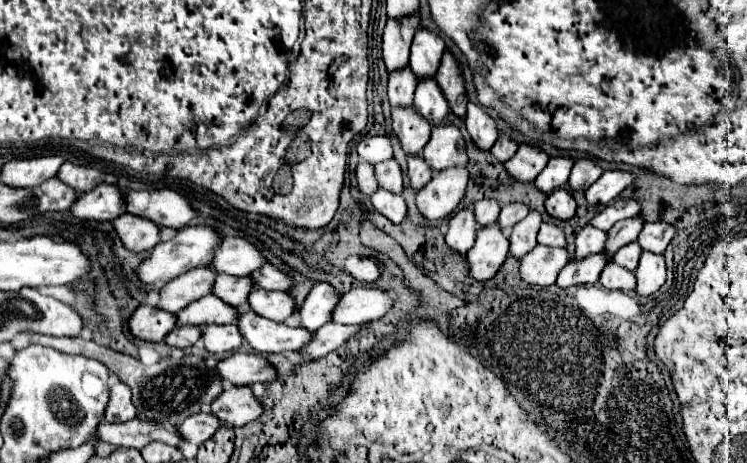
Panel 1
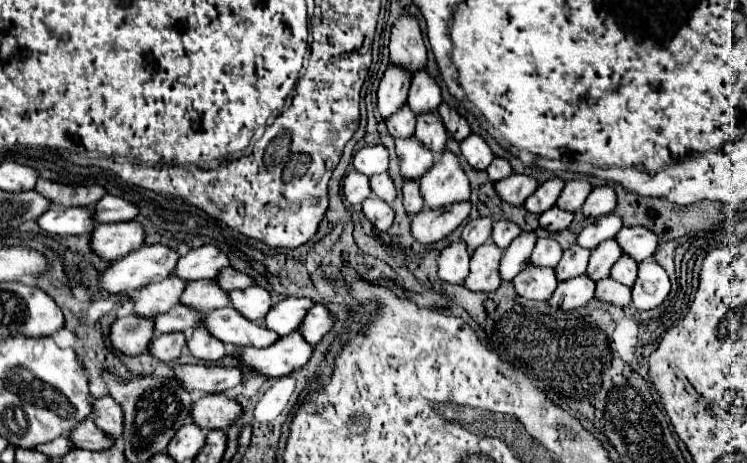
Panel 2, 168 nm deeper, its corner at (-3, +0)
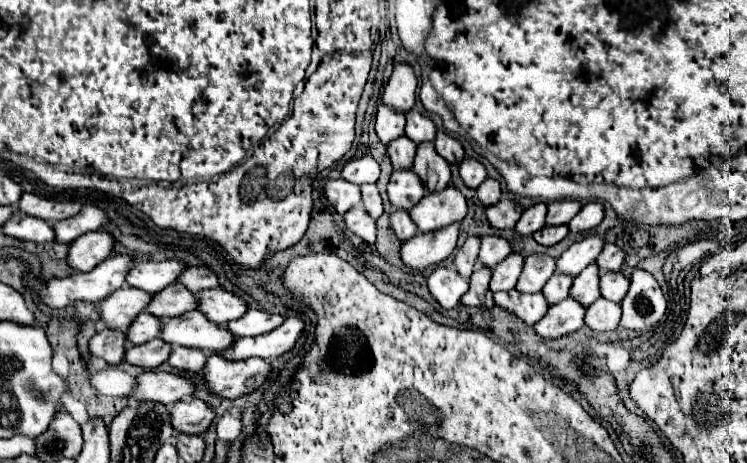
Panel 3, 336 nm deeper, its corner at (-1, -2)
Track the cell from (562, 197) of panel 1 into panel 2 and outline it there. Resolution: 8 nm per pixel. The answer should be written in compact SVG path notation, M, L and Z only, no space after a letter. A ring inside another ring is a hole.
M553 206L551 210L539 216L539 226L547 232L561 232L571 224L571 220L573 220L573 212L565 212Z

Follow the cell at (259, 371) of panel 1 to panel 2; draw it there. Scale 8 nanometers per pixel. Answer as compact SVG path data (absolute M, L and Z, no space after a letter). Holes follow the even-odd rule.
M175 366L173 378L185 386L189 392L225 392L241 384L241 370L239 368L221 368L221 366Z

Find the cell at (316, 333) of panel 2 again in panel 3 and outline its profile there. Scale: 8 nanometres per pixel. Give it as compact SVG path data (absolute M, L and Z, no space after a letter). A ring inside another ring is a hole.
M291 316L269 334L253 336L253 338L239 338L235 348L221 352L221 356L227 356L231 360L243 360L243 358L251 358L251 356L265 358L265 360L279 358L285 352L293 350L303 328L305 328L305 320L301 316Z

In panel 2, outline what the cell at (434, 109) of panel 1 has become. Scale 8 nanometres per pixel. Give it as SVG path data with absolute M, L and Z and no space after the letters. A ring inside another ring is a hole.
M421 114L417 118L415 138L425 148L435 152L435 156L439 156L445 150L445 142L447 142L447 132L445 132L445 126L443 126L441 118L437 114Z

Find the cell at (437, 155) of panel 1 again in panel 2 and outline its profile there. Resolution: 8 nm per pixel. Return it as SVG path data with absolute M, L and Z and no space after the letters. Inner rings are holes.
M445 150L433 168L419 180L425 206L431 210L469 200L469 180L459 166L455 154Z

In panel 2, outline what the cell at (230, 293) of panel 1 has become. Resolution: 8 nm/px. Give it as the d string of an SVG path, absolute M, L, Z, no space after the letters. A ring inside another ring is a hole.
M197 280L189 282L181 294L181 304L187 308L195 308L199 312L217 310L229 306L227 294L213 280Z

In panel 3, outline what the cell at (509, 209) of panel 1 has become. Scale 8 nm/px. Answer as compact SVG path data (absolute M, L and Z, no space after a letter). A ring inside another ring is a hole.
M483 236L481 238L481 252L479 252L479 262L483 266L493 268L501 260L505 260L511 252L511 242L501 236Z

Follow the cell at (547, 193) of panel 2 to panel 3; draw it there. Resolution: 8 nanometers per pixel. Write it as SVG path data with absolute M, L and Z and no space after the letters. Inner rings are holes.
M535 204L527 210L523 210L515 230L523 236L531 236L533 232L537 232L537 228L545 226L545 216L547 216L547 206L545 204Z

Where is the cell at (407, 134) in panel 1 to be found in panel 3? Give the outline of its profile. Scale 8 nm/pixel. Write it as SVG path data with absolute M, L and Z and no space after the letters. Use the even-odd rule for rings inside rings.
M403 168L393 172L387 186L387 194L395 208L409 210L413 204L417 204L423 198L425 186L413 168Z

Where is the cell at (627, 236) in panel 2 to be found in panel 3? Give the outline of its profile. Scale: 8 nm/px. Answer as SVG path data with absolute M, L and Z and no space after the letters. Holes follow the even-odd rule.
M605 244L603 246L603 252L597 256L597 264L601 270L611 270L611 272L617 272L621 270L621 264L625 262L625 252L623 248L619 248L617 244Z

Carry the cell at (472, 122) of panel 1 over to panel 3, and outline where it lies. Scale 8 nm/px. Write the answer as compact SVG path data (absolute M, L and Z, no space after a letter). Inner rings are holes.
M463 158L459 164L459 174L469 188L477 188L487 178L485 166L475 158Z

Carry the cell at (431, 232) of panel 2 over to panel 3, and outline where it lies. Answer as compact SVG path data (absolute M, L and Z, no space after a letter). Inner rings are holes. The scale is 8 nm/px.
M455 222L435 232L417 232L415 238L407 240L401 246L403 262L411 268L423 270L431 264L439 264L441 260L445 260L457 246L459 224L461 222Z

